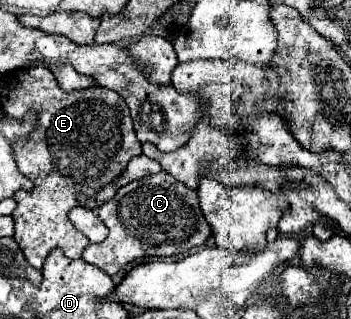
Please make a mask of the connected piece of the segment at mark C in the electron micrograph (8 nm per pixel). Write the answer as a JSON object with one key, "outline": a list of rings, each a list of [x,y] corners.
{"outline":[[[161,171],[143,181],[135,181],[127,187],[121,187],[117,197],[107,205],[97,209],[101,221],[109,229],[109,237],[97,245],[89,245],[83,253],[83,261],[97,265],[107,275],[115,275],[125,269],[137,257],[147,255],[181,255],[189,249],[201,247],[209,235],[211,227],[205,221],[197,193],[183,183],[175,181],[169,173]]]}

